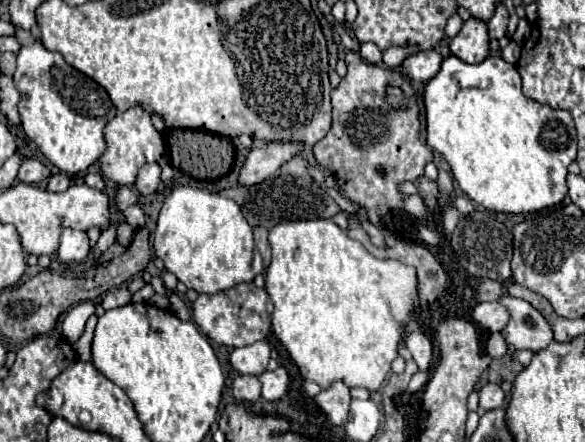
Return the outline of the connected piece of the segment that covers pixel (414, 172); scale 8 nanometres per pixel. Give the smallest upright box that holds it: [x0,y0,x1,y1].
[313,52,433,220]

